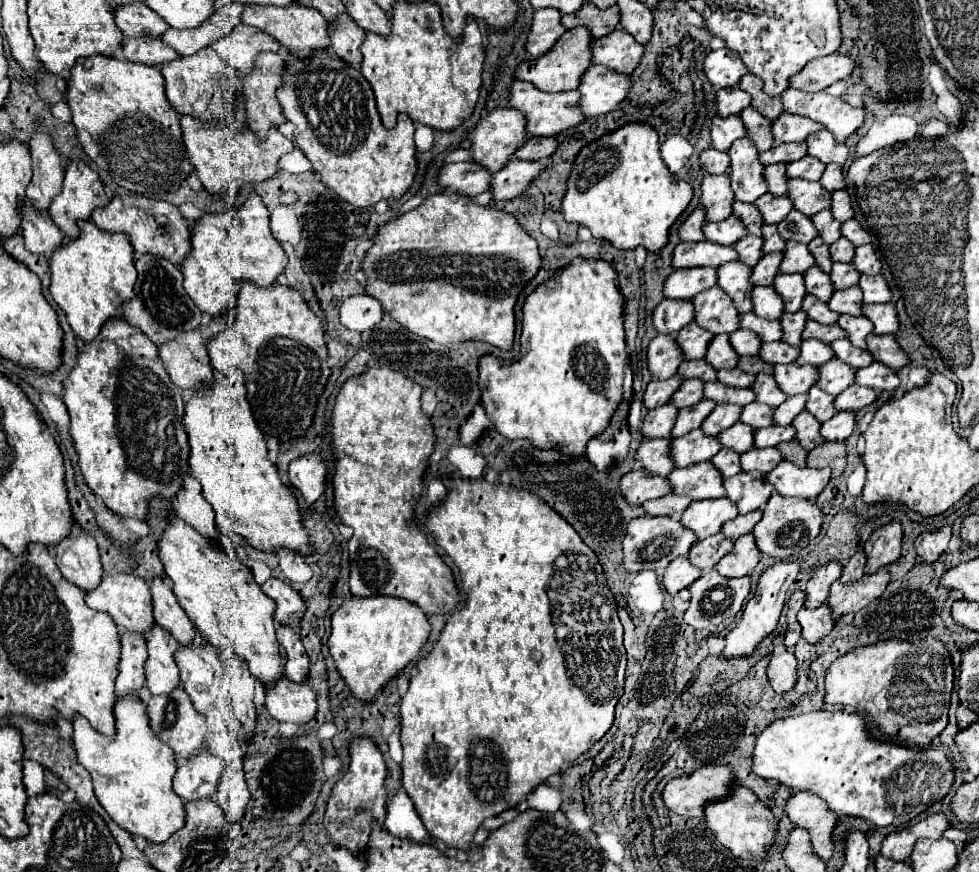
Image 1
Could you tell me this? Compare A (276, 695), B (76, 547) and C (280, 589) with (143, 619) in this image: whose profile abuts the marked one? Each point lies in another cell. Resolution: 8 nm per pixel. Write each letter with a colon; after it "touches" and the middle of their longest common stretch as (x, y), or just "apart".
A: apart
B: touches (96, 585)
C: apart

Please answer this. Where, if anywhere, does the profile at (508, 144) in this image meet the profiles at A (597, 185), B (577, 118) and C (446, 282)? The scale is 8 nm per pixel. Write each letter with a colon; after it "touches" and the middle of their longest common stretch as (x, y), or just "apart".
A: apart
B: touches (524, 118)
C: apart

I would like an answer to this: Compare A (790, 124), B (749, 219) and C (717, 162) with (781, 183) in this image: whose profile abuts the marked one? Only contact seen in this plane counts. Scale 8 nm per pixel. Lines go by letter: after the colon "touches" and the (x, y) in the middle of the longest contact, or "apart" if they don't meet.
A: apart
B: apart
C: apart

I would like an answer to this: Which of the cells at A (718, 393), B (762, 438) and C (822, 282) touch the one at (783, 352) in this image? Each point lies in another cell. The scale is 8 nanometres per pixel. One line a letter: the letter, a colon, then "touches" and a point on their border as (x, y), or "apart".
A: apart
B: apart
C: apart

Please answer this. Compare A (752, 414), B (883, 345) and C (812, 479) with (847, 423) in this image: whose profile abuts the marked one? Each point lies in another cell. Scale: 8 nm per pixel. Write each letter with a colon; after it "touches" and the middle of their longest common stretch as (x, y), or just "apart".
A: apart
B: apart
C: apart

